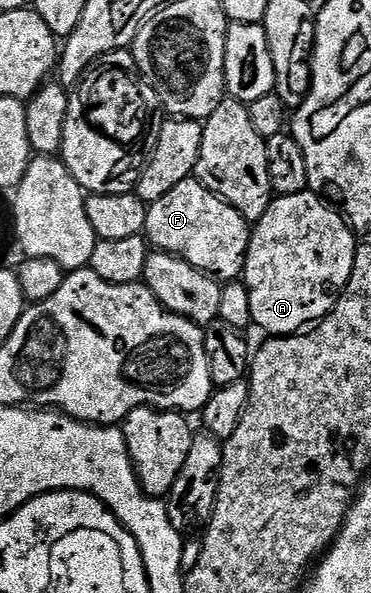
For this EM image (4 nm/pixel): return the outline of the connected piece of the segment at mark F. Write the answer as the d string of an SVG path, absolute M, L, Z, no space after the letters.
M196 179L176 183L176 187L168 191L168 195L149 202L146 211L144 236L155 250L171 253L192 263L192 267L204 271L219 283L236 281L243 276L251 232L251 222L244 220L240 211L232 208L223 197L218 197L212 191L208 191L208 187L204 187Z

